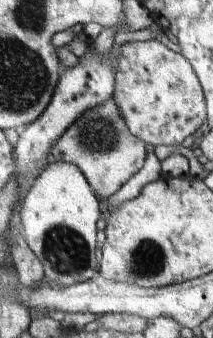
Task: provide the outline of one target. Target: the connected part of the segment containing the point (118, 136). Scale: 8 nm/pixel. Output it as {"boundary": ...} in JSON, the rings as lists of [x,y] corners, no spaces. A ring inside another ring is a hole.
{"boundary":[[[112,98],[102,106],[89,110],[80,117],[53,146],[51,161],[66,161],[80,167],[87,176],[98,197],[108,198],[116,194],[144,168],[148,148],[128,128]]]}

